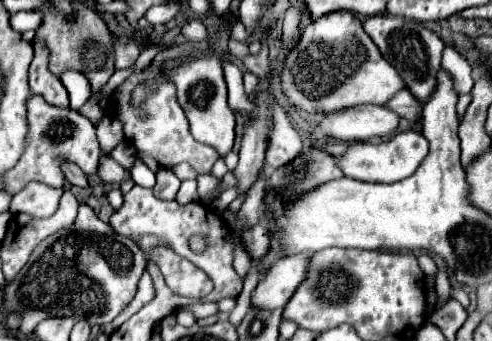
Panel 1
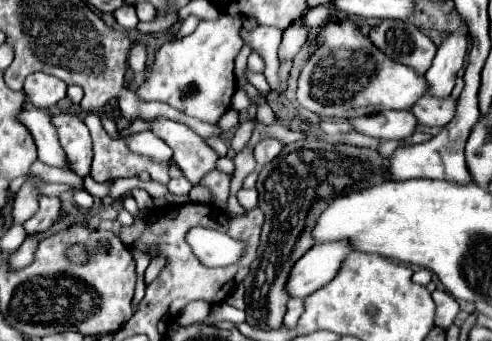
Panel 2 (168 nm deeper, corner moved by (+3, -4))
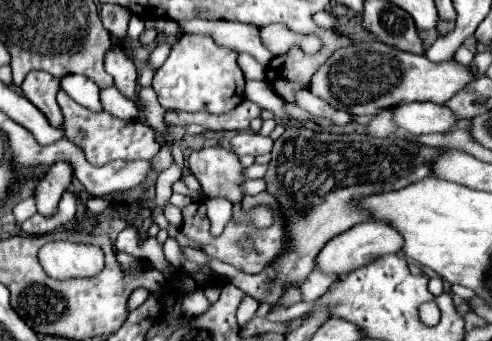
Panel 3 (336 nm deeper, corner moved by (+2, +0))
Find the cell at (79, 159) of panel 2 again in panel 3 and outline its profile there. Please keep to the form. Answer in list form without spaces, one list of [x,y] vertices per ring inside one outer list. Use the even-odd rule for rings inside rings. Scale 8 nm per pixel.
[[[66,162],[52,164],[46,170],[46,174],[38,180],[34,198],[36,198],[38,212],[42,216],[54,216],[56,214],[58,200],[64,194],[64,190],[68,188],[70,180],[72,180],[72,168]]]

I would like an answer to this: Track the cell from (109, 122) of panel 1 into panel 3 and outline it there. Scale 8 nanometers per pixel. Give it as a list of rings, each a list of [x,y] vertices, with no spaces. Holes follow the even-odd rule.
[[[182,36],[166,62],[154,74],[152,88],[164,110],[226,114],[244,100],[244,76],[236,64],[236,52],[218,46],[210,36]]]

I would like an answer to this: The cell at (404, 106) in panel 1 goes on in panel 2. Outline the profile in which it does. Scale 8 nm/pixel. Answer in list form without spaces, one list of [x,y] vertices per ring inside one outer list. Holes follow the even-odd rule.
[[[423,96],[423,100],[417,100],[413,108],[409,108],[413,116],[417,116],[417,122],[421,126],[445,126],[453,114],[455,114],[455,100],[449,96],[445,100],[437,100],[431,96]]]

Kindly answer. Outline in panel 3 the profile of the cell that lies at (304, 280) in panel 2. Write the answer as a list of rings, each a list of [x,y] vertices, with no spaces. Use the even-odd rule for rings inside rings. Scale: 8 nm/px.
[[[364,222],[358,224],[346,232],[342,232],[340,236],[336,236],[334,240],[330,240],[322,252],[316,258],[316,266],[322,268],[328,274],[338,274],[338,276],[346,276],[356,268],[362,268],[370,262],[374,262],[378,256],[386,256],[386,254],[398,254],[402,250],[402,236],[400,232],[386,222]]]

